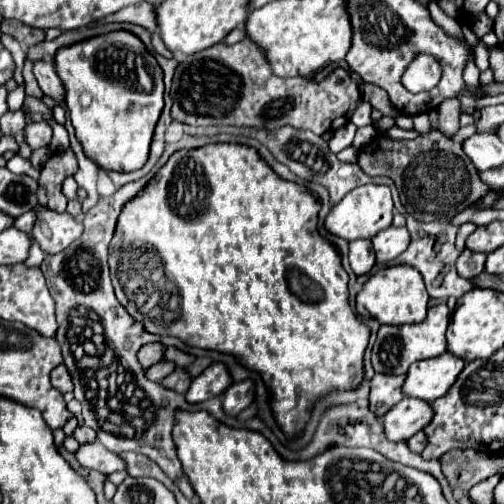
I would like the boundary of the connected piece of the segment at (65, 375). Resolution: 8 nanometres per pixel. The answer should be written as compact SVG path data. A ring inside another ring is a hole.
M63 363L51 371L51 383L53 383L61 393L67 393L67 391L73 389L73 383L71 383L69 371L67 371L67 367L65 367Z

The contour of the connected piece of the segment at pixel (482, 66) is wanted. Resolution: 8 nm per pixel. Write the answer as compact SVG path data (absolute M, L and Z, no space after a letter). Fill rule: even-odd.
M479 39L479 43L474 47L475 63L480 71L485 71L489 68L489 52L485 43Z

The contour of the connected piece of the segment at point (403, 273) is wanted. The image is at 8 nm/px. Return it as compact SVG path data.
M391 265L379 269L369 277L363 289L357 295L357 311L363 317L373 317L381 325L405 325L405 323L421 323L427 315L429 295L425 291L425 283L421 273L409 265Z

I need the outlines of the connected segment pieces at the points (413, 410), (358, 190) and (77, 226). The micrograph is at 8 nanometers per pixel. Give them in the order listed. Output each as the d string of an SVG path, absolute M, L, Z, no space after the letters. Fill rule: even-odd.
M405 397L383 417L385 435L389 441L407 441L425 425L429 425L433 415L433 407L427 401Z
M361 185L349 191L327 215L325 229L331 235L337 235L348 242L355 239L371 239L379 231L387 229L392 224L394 202L391 190L387 185Z
M39 205L37 217L39 219L35 223L33 237L47 255L57 255L65 251L65 247L77 241L83 233L81 219L75 219L69 213L55 213Z

